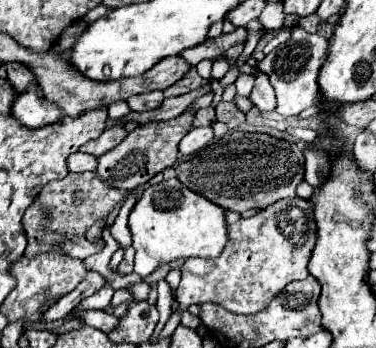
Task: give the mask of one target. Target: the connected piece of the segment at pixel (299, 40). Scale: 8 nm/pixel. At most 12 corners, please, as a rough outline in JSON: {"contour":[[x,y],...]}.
{"contour":[[293,27],[259,69],[277,93],[275,111],[297,117],[323,103],[317,77],[325,37]]}

